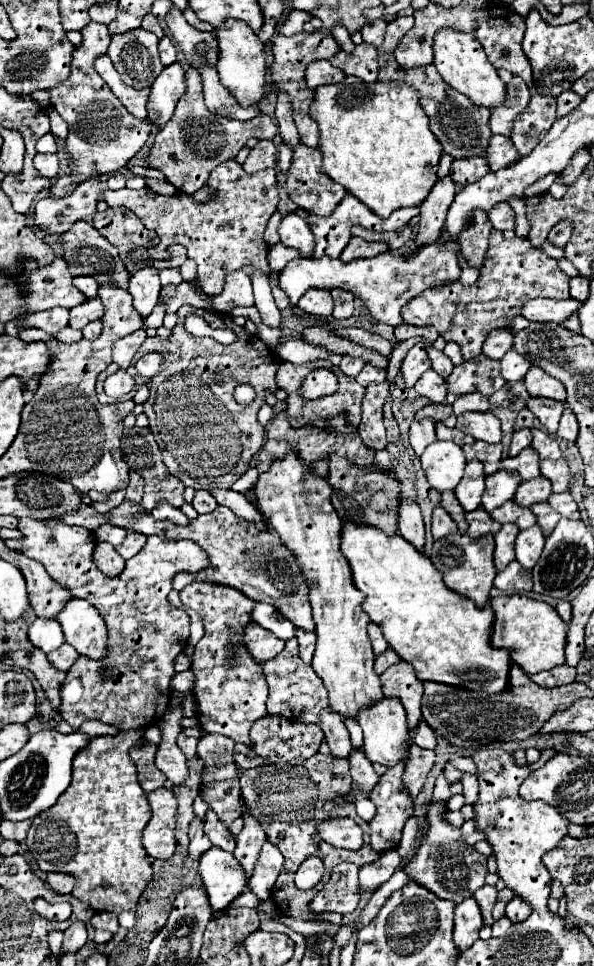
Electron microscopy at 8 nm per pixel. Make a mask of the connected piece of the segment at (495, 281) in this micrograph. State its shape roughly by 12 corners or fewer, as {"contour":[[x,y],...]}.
{"contour":[[489,236],[479,280],[433,288],[403,322],[481,354],[531,298],[569,276],[527,238]]}

